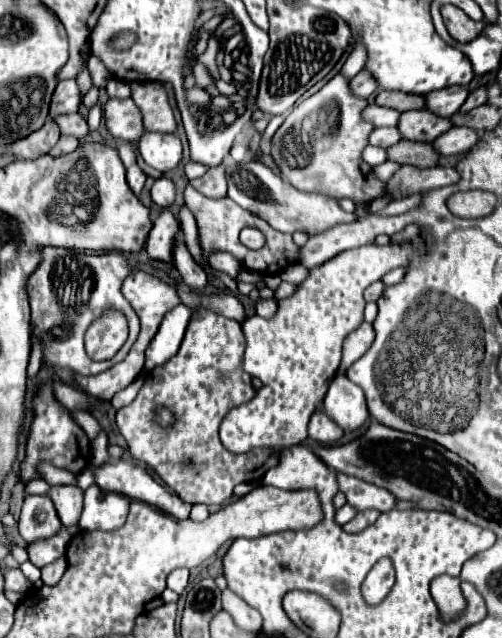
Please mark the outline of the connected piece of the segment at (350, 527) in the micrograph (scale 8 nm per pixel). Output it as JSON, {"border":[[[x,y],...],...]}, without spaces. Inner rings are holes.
{"border":[[[370,511],[366,513],[358,513],[352,521],[348,521],[346,525],[344,525],[344,529],[348,531],[348,533],[358,533],[358,531],[362,531],[362,529],[366,529],[368,525],[372,525],[374,521],[376,521],[376,517],[378,515],[370,515]]]}

